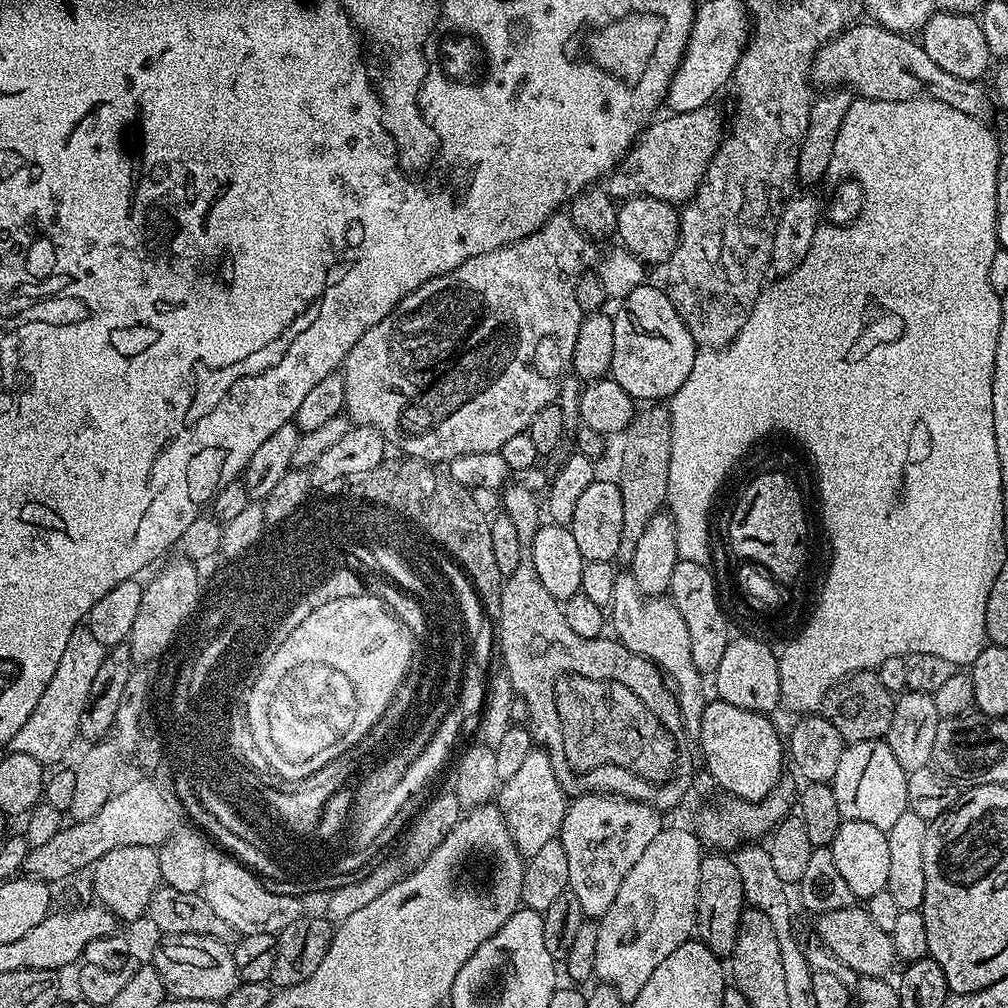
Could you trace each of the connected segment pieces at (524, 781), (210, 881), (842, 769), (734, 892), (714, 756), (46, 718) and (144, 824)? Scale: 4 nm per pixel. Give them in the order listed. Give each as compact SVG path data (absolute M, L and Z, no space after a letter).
M533 750L526 754L526 762L514 773L514 778L503 781L498 788L498 807L504 815L508 829L512 831L512 841L520 855L531 858L546 846L546 842L557 839L564 821L564 811L569 801L564 795L558 778L554 778L554 766L550 766L547 751Z
M232 858L225 864L218 865L217 868L215 865L214 871L204 881L202 895L206 898L206 902L210 902L210 910L220 915L240 936L270 934L277 937L282 930L286 930L286 926L290 926L290 922L294 922L302 915L302 908L300 908L302 900L299 895L274 894L266 888L264 880L256 872Z
M883 739L849 743L844 749L842 759L838 761L838 770L834 770L834 778L830 783L843 819L870 822L887 830L894 826L902 813L908 811L907 781L908 773L902 766L898 766L894 750L890 750L887 739Z
M720 850L705 851L698 870L695 935L718 957L731 957L738 942L738 926L746 907L741 875L733 857Z
M719 698L707 701L702 710L698 731L698 752L704 755L704 764L712 780L725 788L729 797L737 800L763 800L781 783L780 771L786 768L786 744L782 732L771 724L762 712L742 710L742 706L730 706Z
M81 624L74 628L70 634L69 641L66 642L64 653L62 653L61 661L58 662L58 669L54 672L54 677L50 680L50 685L46 686L43 691L42 698L38 700L38 706L34 708L34 713L28 718L30 726L27 722L22 724L21 730L18 730L18 738L12 738L14 744L9 751L13 752L18 748L18 753L26 754L30 752L30 756L45 766L54 766L59 763L64 748L68 747L75 739L79 737L79 727L81 722L82 710L85 709L86 702L89 700L91 683L94 682L95 675L98 674L99 667L102 666L102 660L105 657L107 649L104 644L98 642L94 634L86 624Z
M136 780L125 792L117 791L108 799L106 806L89 820L78 820L61 828L50 842L37 848L29 848L23 871L45 882L68 880L75 872L91 869L110 850L122 846L146 846L159 849L176 832L182 820L180 799L168 788L160 788L155 780Z

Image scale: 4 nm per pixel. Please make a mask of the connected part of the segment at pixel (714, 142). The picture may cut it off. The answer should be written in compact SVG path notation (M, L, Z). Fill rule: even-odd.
M709 106L689 112L672 112L665 120L653 119L637 136L636 143L629 148L628 154L621 156L615 168L608 173L606 177L608 195L617 201L629 200L632 196L649 196L665 200L673 206L680 206L691 200L722 139L722 120L720 124L720 116L714 109L715 107Z

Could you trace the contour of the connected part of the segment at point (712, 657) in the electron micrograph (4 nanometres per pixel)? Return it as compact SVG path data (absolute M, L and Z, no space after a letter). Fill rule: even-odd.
M677 560L674 574L670 574L668 592L673 604L685 619L687 633L690 634L690 653L694 666L701 674L714 674L718 670L718 662L722 662L722 654L726 654L726 646L730 639L728 620L720 609L720 600L716 597L716 580L712 568L697 567L695 562Z

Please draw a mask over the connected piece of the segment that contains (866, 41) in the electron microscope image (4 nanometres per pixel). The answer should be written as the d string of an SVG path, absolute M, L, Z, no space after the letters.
M875 22L868 24L853 23L839 32L833 40L828 40L816 52L812 59L811 81L816 86L847 86L857 97L866 100L881 100L882 102L898 102L899 100L914 100L927 98L941 100L946 106L954 106L954 110L962 110L962 114L970 114L975 120L984 120L984 111L990 104L990 92L983 88L980 80L957 78L942 66L937 66L930 59L930 54L911 35L903 32L891 32L889 28Z

